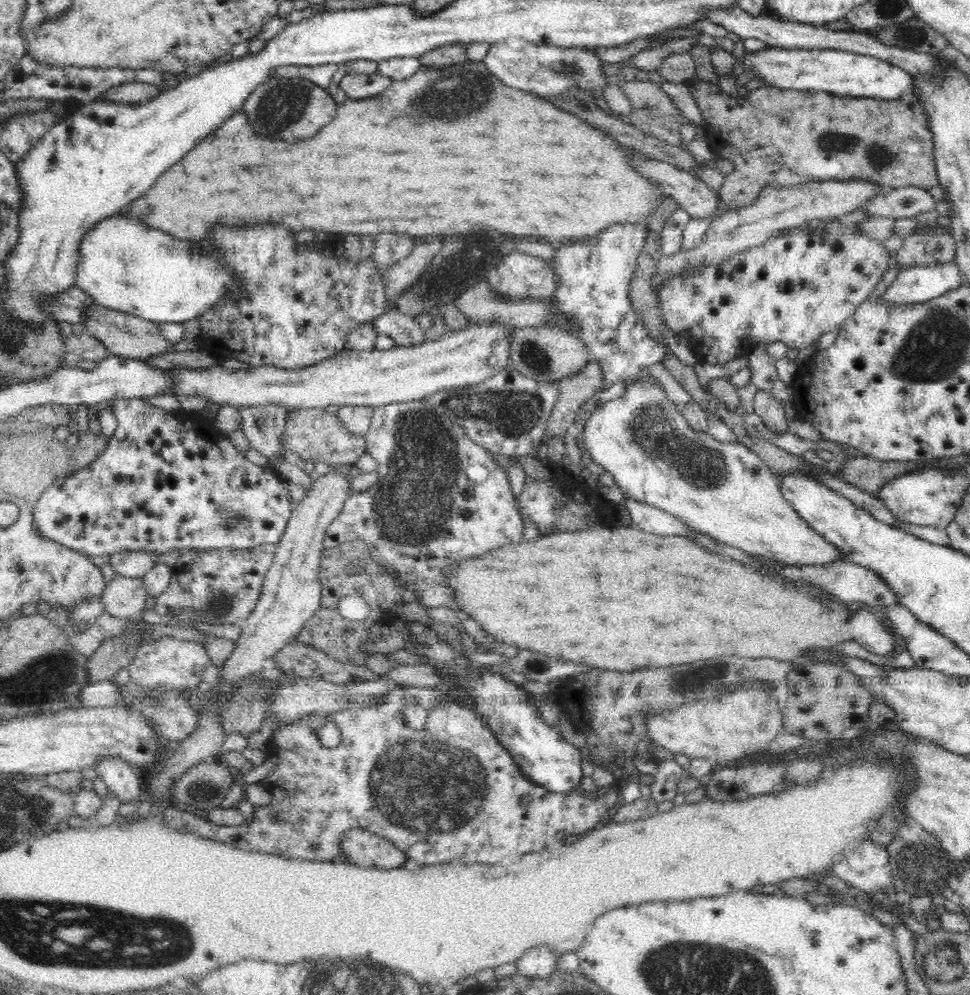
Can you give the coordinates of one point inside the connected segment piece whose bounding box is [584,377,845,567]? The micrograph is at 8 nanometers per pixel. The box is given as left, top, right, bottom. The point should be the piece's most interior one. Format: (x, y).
(723, 489)

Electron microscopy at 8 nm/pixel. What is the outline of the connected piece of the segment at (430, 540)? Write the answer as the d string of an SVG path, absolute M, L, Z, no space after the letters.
M421 400L401 402L380 407L374 407L374 416L372 416L372 426L370 426L369 432L365 435L367 452L370 456L374 457L376 463L378 463L377 474L378 483L372 485L369 489L359 492L357 495L352 495L346 499L340 510L340 514L332 521L332 524L328 527L326 536L323 541L324 551L337 548L339 545L350 543L351 541L364 541L372 547L373 562L377 562L379 566L383 566L387 572L393 572L401 582L403 582L404 590L409 595L408 598L415 599L427 608L436 608L437 606L448 606L456 612L456 616L460 618L460 624L465 628L466 632L474 639L475 642L490 642L490 636L486 636L486 632L480 632L480 625L474 620L470 620L470 617L458 605L455 601L455 594L453 590L443 584L446 575L451 575L451 571L444 571L446 568L454 566L456 563L462 562L464 559L474 558L478 556L484 556L488 552L498 550L502 546L510 546L510 544L520 544L523 539L523 520L519 508L517 507L514 493L512 492L511 483L507 472L505 472L502 466L499 466L494 459L494 454L483 448L480 444L476 444L472 440L468 439L465 434L464 428L461 428L458 424L448 420L446 414L440 414L434 410L432 404L427 404Z

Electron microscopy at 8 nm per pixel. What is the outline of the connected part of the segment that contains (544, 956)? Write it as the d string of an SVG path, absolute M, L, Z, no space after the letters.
M546 944L534 945L518 960L515 960L517 974L530 978L548 978L557 969L558 954Z

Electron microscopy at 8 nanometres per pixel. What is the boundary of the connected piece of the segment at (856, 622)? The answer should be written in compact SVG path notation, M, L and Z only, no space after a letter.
M868 608L850 615L847 629L853 640L866 650L880 656L892 657L890 655L894 652L896 636L884 629Z

